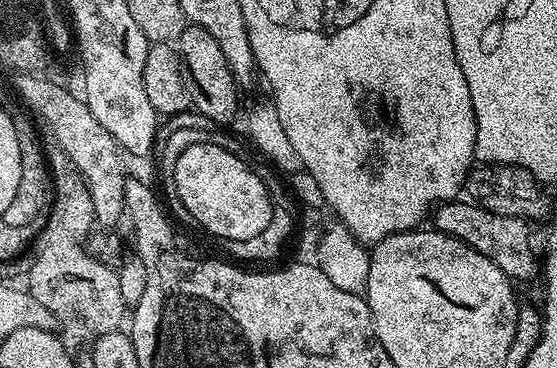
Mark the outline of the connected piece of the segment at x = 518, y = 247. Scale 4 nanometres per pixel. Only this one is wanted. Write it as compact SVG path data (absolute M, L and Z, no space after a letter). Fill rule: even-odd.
M450 201L440 204L432 212L432 226L445 235L463 241L471 249L483 253L483 257L499 265L499 269L503 269L503 273L508 275L510 280L529 279L536 271L538 274L539 259L538 256L537 259L533 256L533 247L529 244L530 224L526 220L519 219L516 215L491 213L472 201L461 202Z

